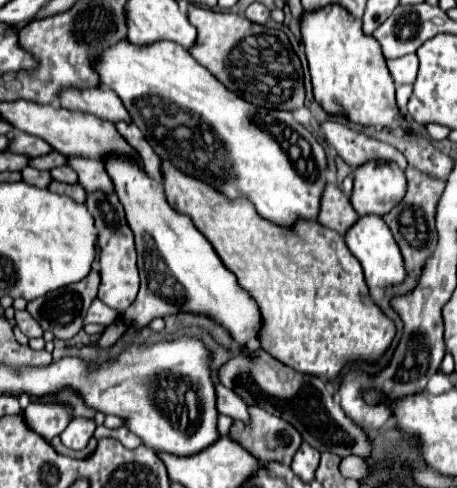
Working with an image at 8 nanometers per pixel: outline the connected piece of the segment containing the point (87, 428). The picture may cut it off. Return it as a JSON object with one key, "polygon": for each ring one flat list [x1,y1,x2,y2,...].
{"polygon":[[74,418,68,424,68,428,62,432,62,444,68,446,68,448,74,448,74,450,82,450,88,444,94,430,96,430,94,420,90,420,90,418]]}

